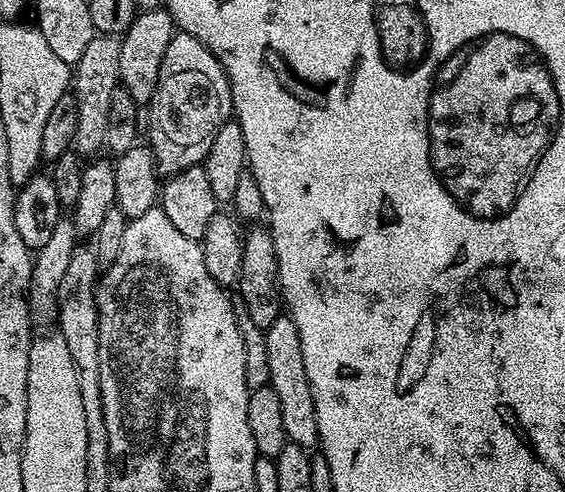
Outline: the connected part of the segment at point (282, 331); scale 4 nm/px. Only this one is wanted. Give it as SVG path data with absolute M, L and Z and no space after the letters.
M283 316L276 319L264 333L268 348L269 386L276 392L276 396L280 396L286 437L307 452L313 451L319 445L316 404L312 404L312 388L308 384L308 372L304 372L304 352L300 352L300 332L296 332L296 324L289 316Z

